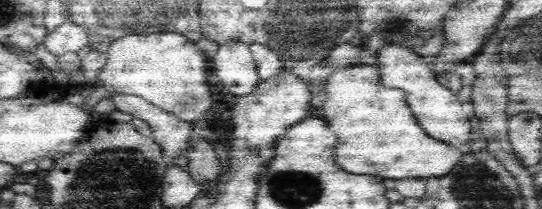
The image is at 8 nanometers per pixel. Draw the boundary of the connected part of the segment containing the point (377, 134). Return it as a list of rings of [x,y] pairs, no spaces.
[[[361,63],[335,71],[327,78],[323,92],[327,99],[321,111],[327,123],[337,125],[335,165],[339,169],[355,175],[369,173],[385,179],[441,178],[461,161],[465,153],[486,149],[488,141],[480,132],[458,148],[429,137],[409,111],[405,93],[401,93],[400,89],[387,89],[379,81],[377,67]]]

